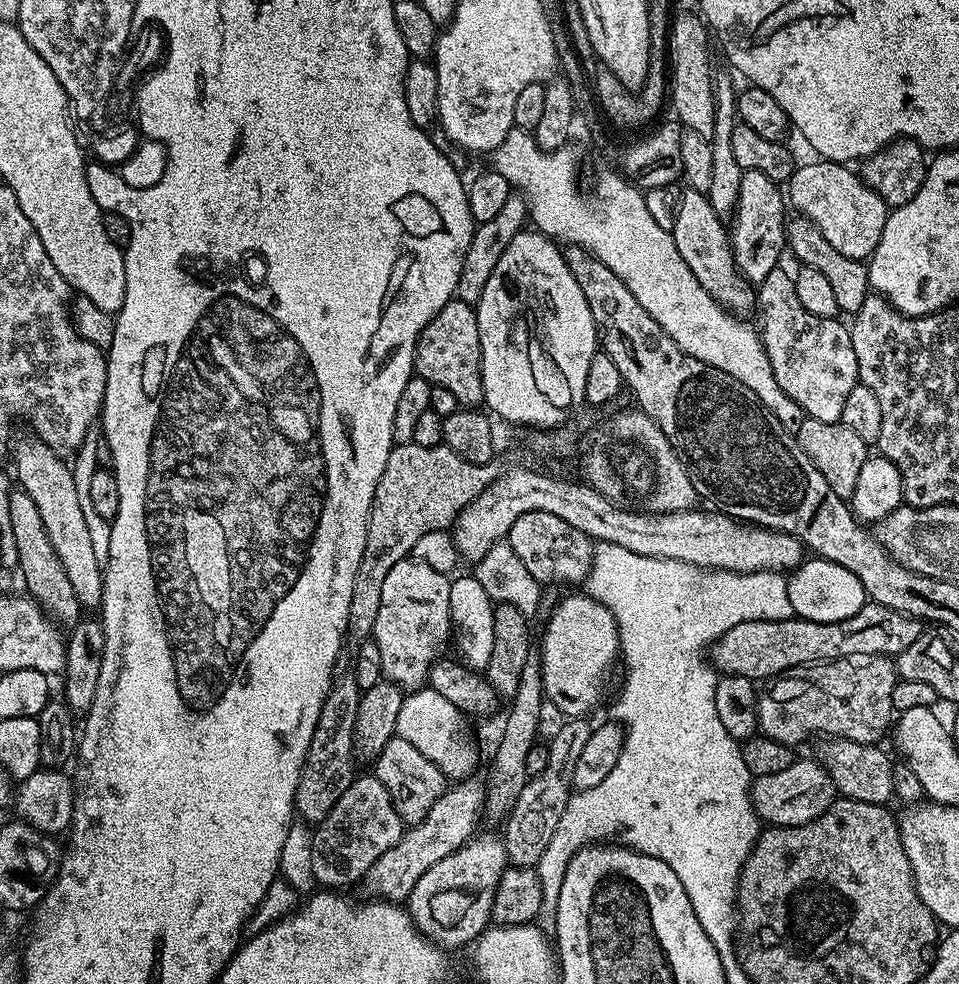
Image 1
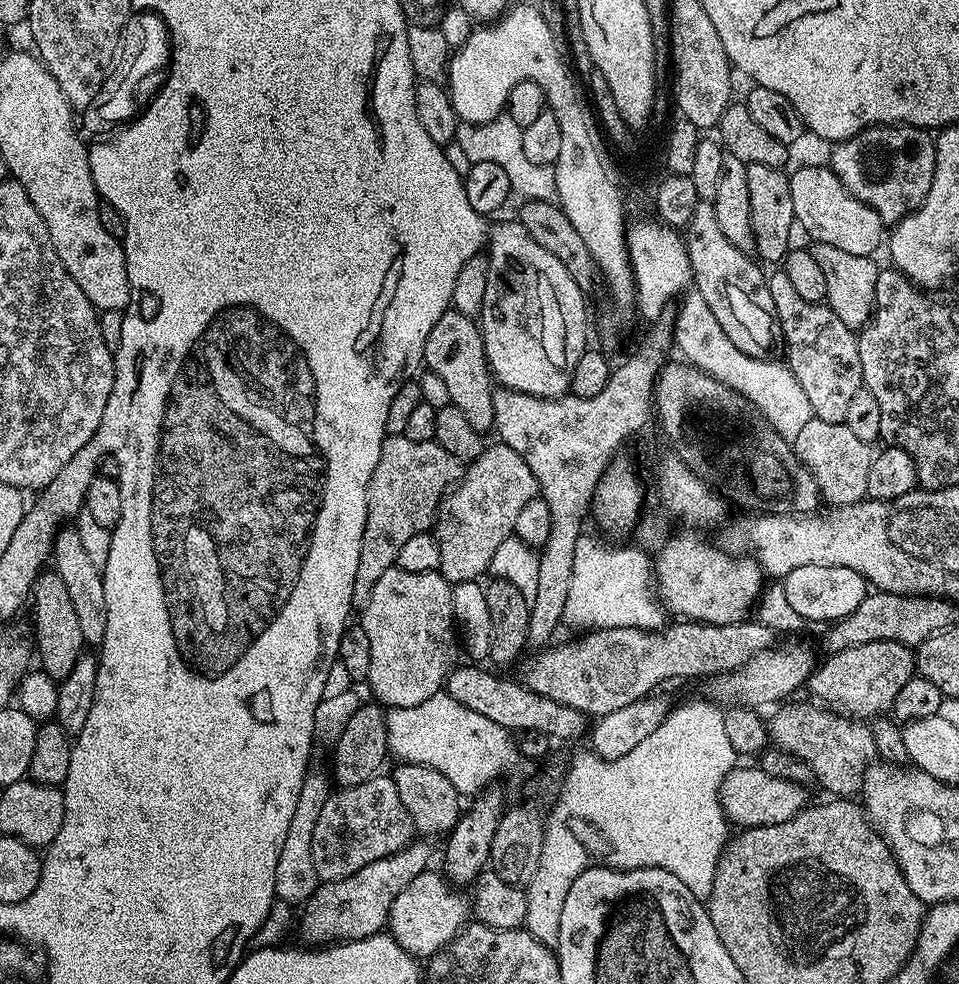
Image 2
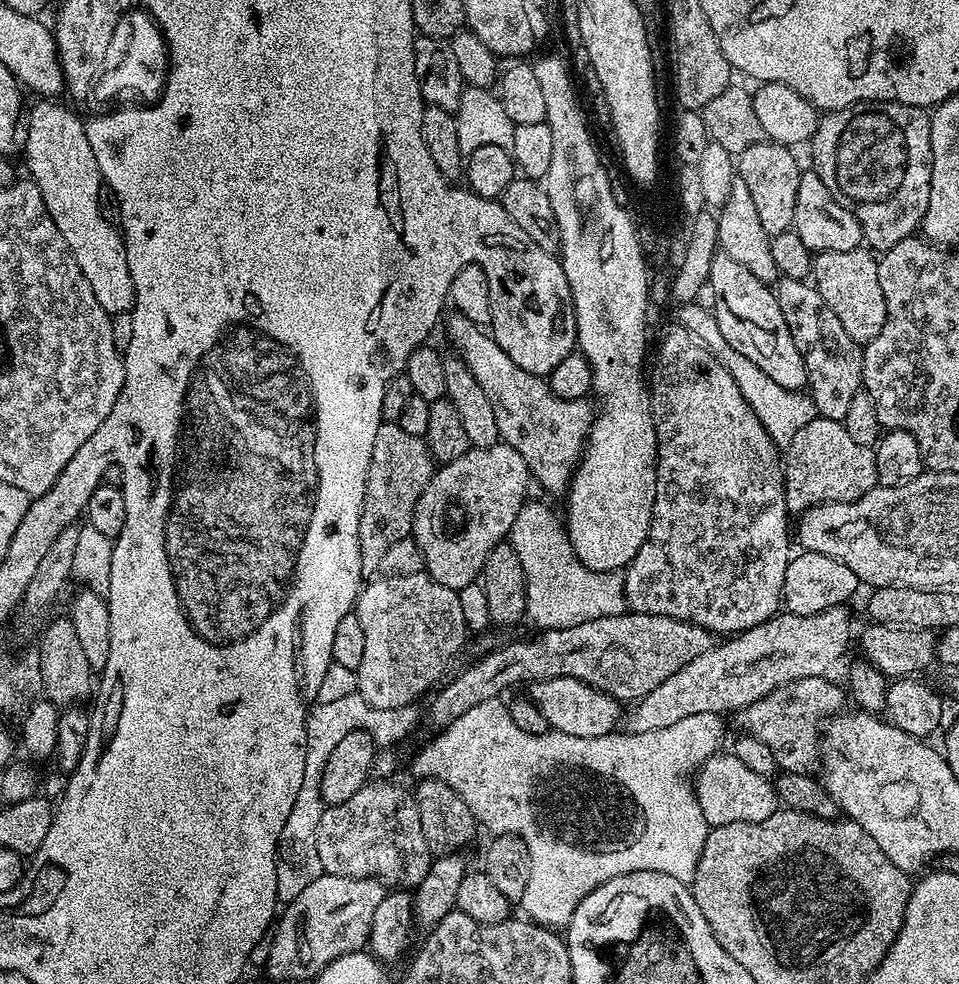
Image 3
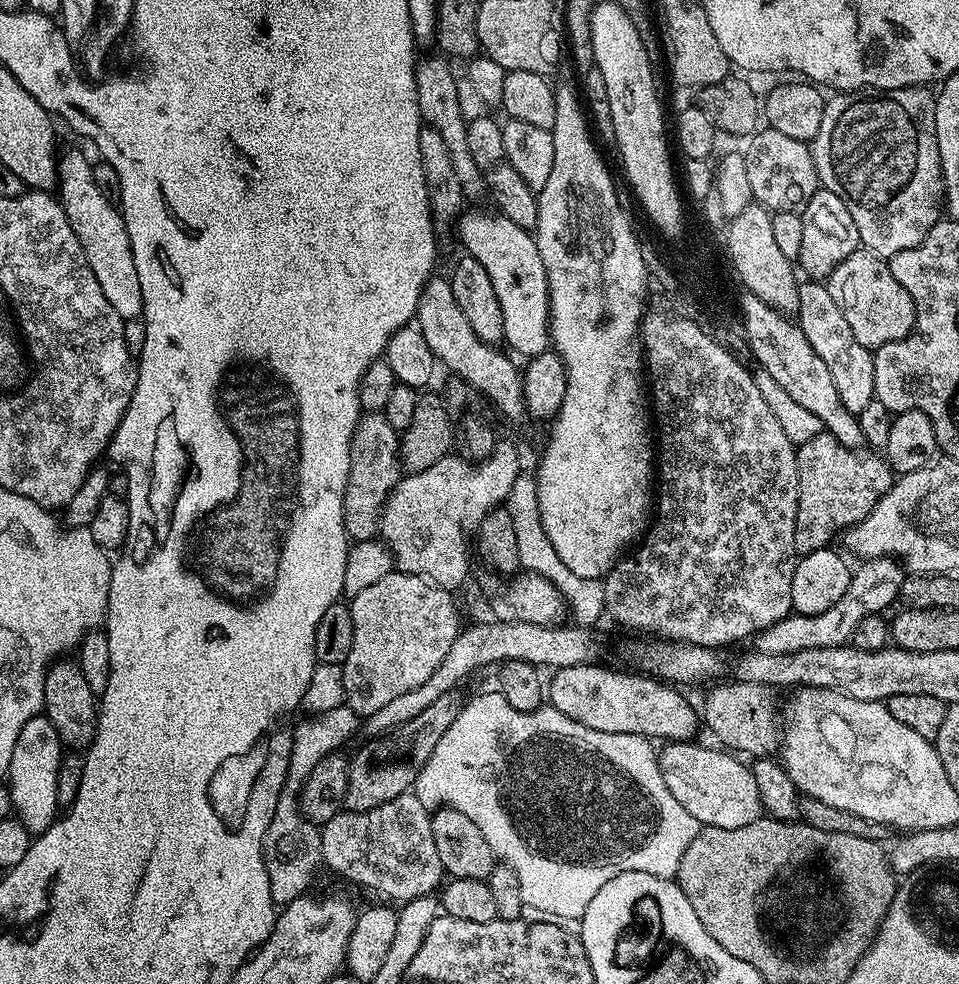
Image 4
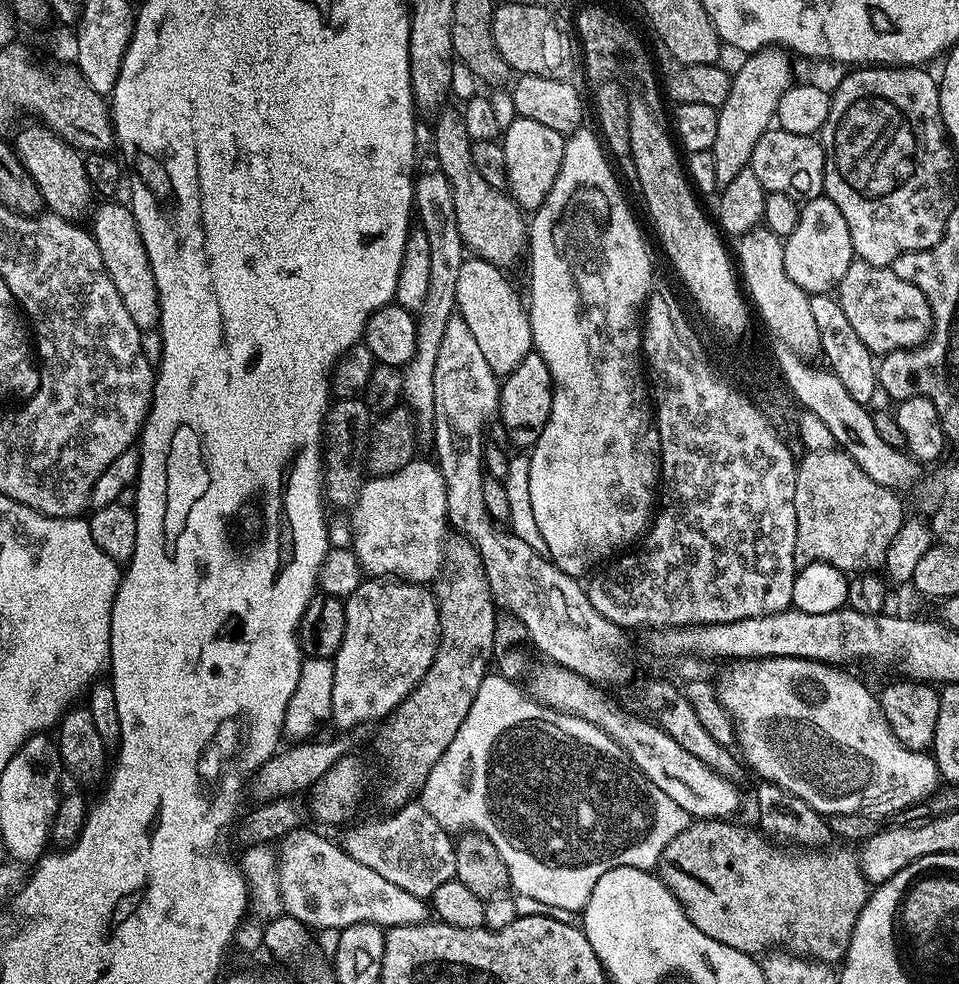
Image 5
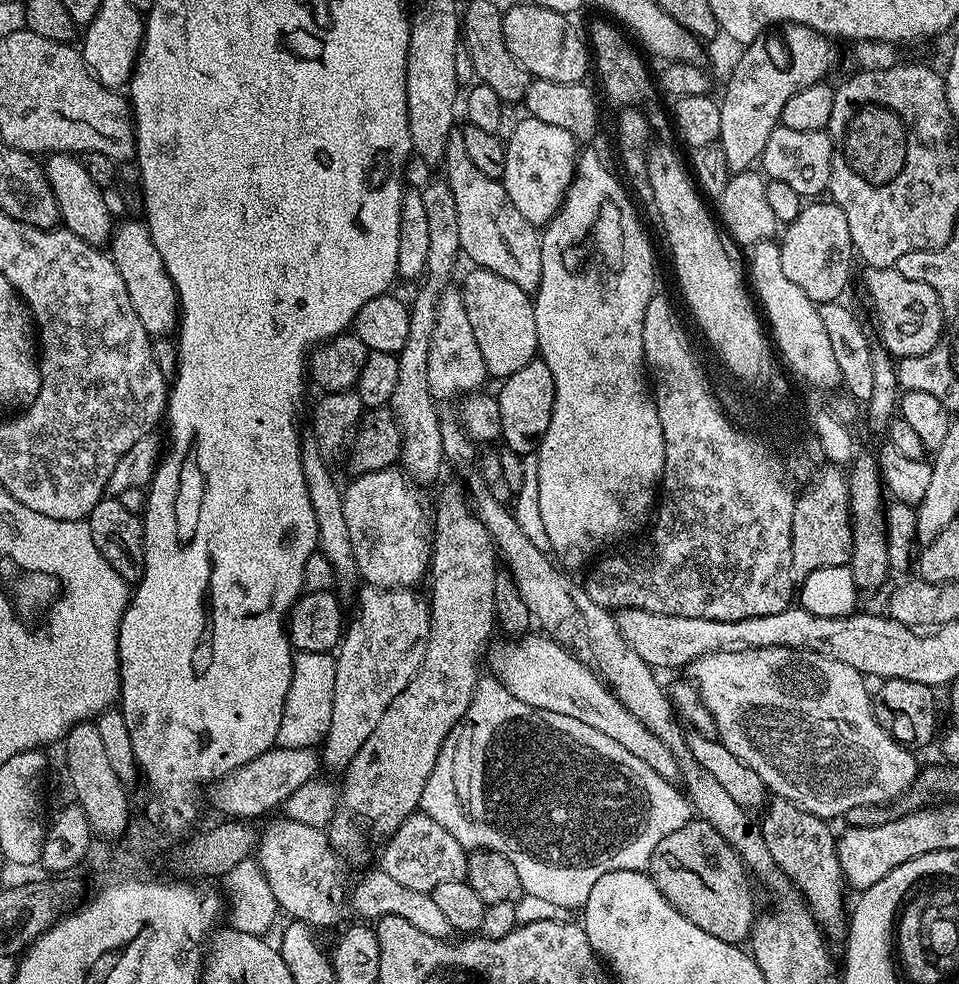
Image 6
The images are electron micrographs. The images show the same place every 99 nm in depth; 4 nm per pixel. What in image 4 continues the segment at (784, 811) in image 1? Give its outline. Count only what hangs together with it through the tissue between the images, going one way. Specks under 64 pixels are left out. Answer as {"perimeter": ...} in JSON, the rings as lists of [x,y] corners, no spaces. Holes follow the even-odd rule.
{"perimeter":[[[668,742],[659,749],[662,782],[666,782],[666,790],[670,790],[679,804],[706,828],[738,830],[738,826],[750,826],[750,822],[761,819],[758,782],[754,782],[751,767],[731,751],[696,743]]]}

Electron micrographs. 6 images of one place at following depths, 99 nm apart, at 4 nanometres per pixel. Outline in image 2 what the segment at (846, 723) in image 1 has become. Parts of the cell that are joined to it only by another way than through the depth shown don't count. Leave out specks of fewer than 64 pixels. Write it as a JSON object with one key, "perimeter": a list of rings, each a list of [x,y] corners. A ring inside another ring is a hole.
{"perimeter":[[[874,640],[850,646],[841,652],[831,653],[827,659],[809,676],[807,691],[821,696],[816,698],[835,711],[853,718],[883,717],[891,709],[898,690],[902,690],[916,672],[913,649],[896,640]]]}

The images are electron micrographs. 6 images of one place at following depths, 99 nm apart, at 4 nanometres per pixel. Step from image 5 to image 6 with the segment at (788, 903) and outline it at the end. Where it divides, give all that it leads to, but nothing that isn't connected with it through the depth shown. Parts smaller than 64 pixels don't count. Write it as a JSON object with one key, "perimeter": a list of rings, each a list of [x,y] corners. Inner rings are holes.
{"perimeter":[[[693,818],[682,830],[666,834],[666,838],[654,846],[646,872],[666,902],[670,902],[682,918],[690,918],[698,930],[706,930],[706,934],[714,934],[714,938],[734,945],[749,939],[758,915],[756,896],[752,893],[753,877],[734,846],[705,820]]]}

